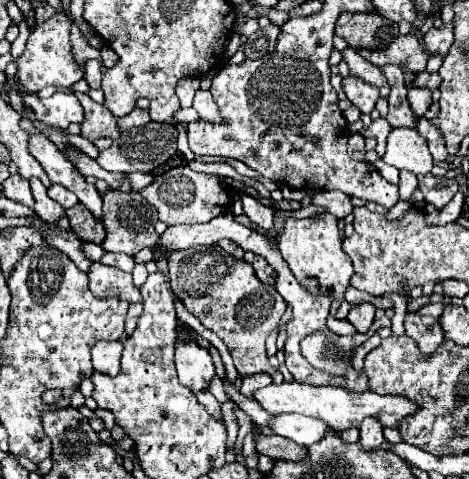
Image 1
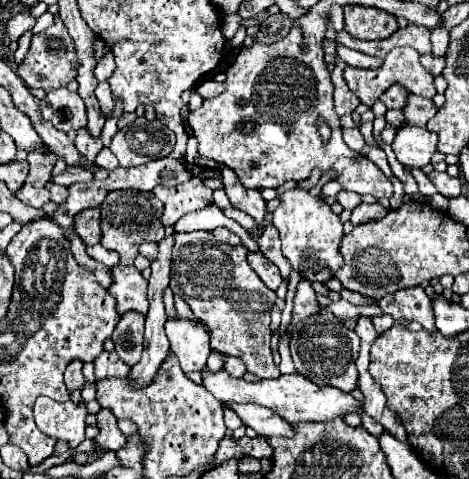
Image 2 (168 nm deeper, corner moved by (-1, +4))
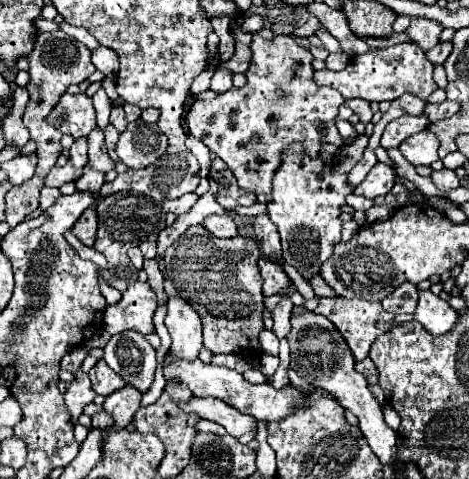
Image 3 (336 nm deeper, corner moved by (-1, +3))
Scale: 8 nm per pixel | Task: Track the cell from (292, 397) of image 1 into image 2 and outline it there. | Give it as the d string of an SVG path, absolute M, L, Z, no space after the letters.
M206 367L200 371L202 373L202 385L218 399L218 401L236 401L236 403L256 403L262 407L268 407L288 423L296 421L330 421L334 417L344 417L346 413L352 413L360 409L360 403L352 397L346 395L344 391L338 391L334 387L320 387L314 385L312 381L304 379L302 375L280 375L278 379L260 379L256 383L248 383L244 379L236 379L228 375L224 369L212 373Z

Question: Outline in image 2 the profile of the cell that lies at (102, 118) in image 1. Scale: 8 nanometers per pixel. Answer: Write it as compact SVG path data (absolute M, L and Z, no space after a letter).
M82 129L78 131L78 137L76 137L76 149L84 157L86 167L94 165L94 159L102 149L102 139L94 139L86 129Z

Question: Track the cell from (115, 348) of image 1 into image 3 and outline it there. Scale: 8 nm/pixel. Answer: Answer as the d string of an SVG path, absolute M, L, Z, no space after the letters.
M98 360L98 364L90 370L88 376L92 382L92 390L102 396L108 396L108 394L120 390L122 386L126 386L126 382L118 374L114 374L114 370L108 368L108 364L104 360Z

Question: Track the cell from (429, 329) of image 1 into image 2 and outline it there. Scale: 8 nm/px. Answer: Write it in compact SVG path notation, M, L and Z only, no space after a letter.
M410 287L386 295L378 301L382 313L392 315L396 321L418 321L426 331L434 329L434 315L430 315L430 297L424 293L422 287Z

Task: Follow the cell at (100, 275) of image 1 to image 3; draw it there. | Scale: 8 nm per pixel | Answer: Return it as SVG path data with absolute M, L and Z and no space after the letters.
M134 282L118 304L112 304L104 312L104 328L108 334L120 334L126 328L134 328L142 334L154 332L152 316L156 310L156 294L148 282Z

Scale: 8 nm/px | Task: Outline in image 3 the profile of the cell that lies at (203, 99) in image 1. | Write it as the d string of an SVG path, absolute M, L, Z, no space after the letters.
M216 70L214 76L212 76L212 82L210 82L210 90L216 92L216 94L222 94L222 92L226 92L230 86L232 86L232 72Z

